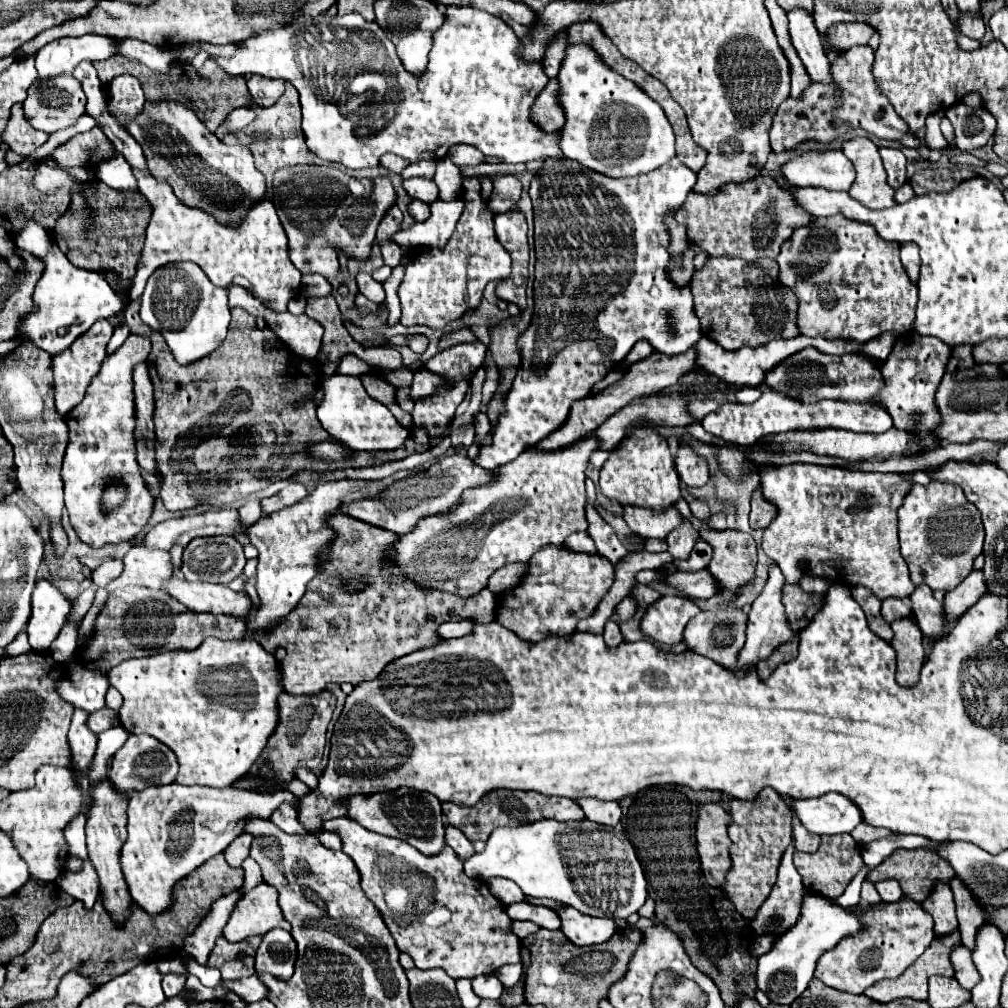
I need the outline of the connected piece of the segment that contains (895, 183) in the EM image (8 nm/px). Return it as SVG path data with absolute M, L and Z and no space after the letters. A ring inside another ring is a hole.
M879 147L879 155L883 159L889 185L895 189L901 187L907 181L907 175L905 175L907 159L905 159L905 155L899 149L891 149L891 147Z

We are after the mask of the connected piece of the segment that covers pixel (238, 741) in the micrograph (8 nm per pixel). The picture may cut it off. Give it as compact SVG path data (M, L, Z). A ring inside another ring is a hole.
M209 637L197 649L177 649L123 661L109 671L109 681L123 695L123 707L119 709L123 729L127 733L147 733L173 749L181 765L177 783L229 787L249 771L277 725L277 697L281 689L275 667L273 653L265 651L255 639L223 641Z

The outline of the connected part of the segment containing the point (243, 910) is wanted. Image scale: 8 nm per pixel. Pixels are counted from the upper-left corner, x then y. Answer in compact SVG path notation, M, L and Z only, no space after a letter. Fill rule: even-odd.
M261 883L243 893L241 903L237 903L225 925L223 937L227 941L243 941L251 935L265 935L275 927L289 931L289 923L277 905L277 891L271 885Z

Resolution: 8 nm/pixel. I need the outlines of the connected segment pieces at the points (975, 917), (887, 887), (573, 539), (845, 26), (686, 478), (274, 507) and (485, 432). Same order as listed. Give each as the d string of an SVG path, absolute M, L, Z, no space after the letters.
M955 877L951 883L953 895L955 895L955 905L957 905L957 919L959 919L959 933L961 933L961 943L969 949L973 949L975 945L975 933L977 927L983 923L983 911L981 907L977 907L977 901L973 901L973 897L967 893L969 889L965 889L965 885Z
M885 879L883 883L875 883L875 887L877 887L877 891L885 903L893 903L893 901L899 901L903 897L899 883L893 879Z
M573 533L573 535L569 535L569 539L565 539L565 545L569 545L571 551L593 553L593 555L597 553L599 555L599 551L597 551L593 539L589 537L589 533Z
M857 21L839 23L829 29L829 41L825 41L825 47L845 51L853 45L867 45L871 35L873 27L869 27L867 23L857 23Z
M681 445L677 451L677 471L681 481L687 483L689 487L703 487L709 481L705 459L685 445Z
M289 483L285 489L281 489L277 495L269 497L269 499L263 499L263 509L265 509L265 515L273 513L273 511L279 511L283 507L289 507L293 503L297 503L299 499L303 499L307 495L307 489L303 483Z
M479 413L479 415L475 417L475 441L473 441L473 445L469 447L469 451L467 451L471 459L477 459L479 449L481 449L483 441L491 435L491 431L493 431L493 427L491 427L489 417L487 417L485 413Z

